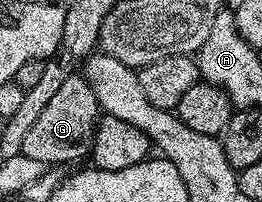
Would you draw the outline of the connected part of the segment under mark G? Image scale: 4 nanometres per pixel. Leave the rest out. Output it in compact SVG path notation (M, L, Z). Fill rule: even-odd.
M78 73L67 75L65 84L57 88L57 93L49 99L49 104L41 108L37 124L29 128L23 141L23 154L32 160L41 160L44 167L55 168L58 162L75 162L78 158L86 159L91 153L91 142L95 139L95 126L101 120L101 111L93 88L89 88L87 79Z

